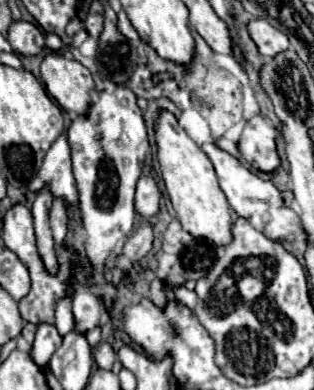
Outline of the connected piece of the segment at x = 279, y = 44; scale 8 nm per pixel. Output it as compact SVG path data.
M251 19L247 29L263 57L275 57L275 53L281 53L289 47L289 39L263 19Z

